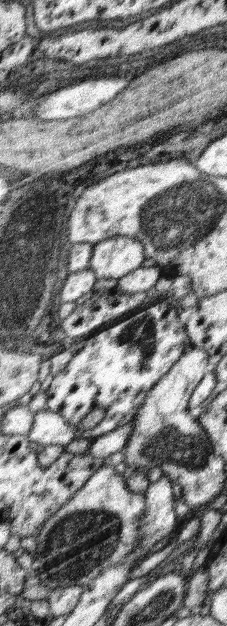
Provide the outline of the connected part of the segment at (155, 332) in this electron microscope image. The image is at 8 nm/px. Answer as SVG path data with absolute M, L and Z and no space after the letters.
M170 300L153 303L147 308L142 307L131 317L110 324L107 329L99 330L97 335L87 339L83 349L79 349L79 353L55 375L51 386L45 392L46 407L59 413L69 425L79 425L81 419L95 408L105 409L105 418L97 426L85 431L77 428L74 439L99 438L100 435L108 434L110 431L116 430L117 427L131 423L132 419L139 413L140 407L144 405L147 393L157 385L169 370L172 370L172 367L191 346L187 324L183 324L178 317L179 311L173 308Z

